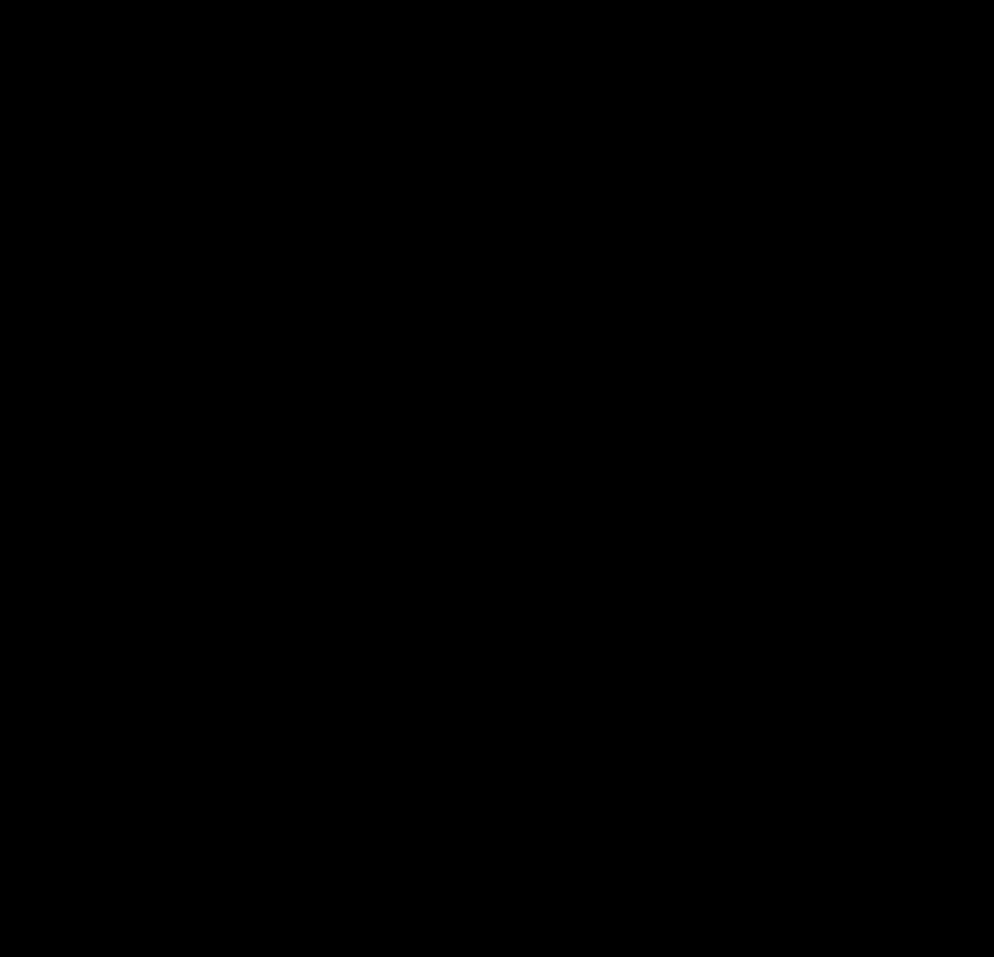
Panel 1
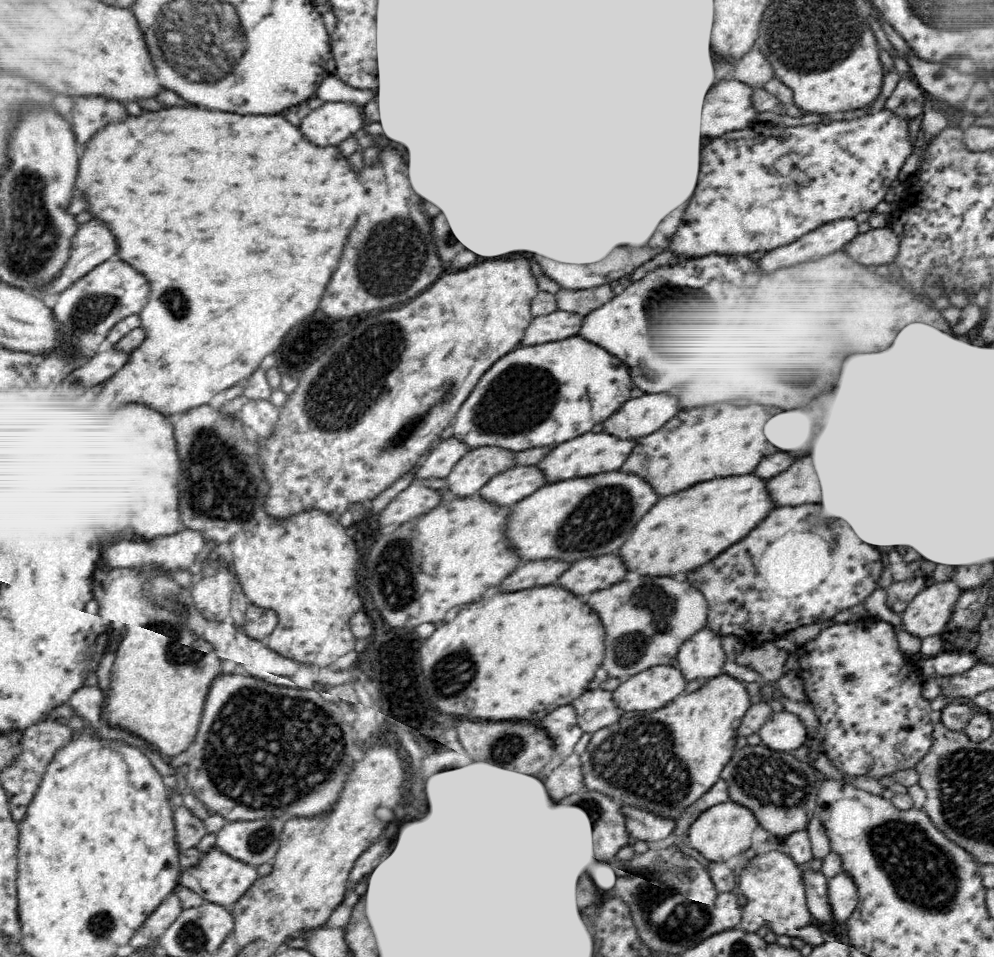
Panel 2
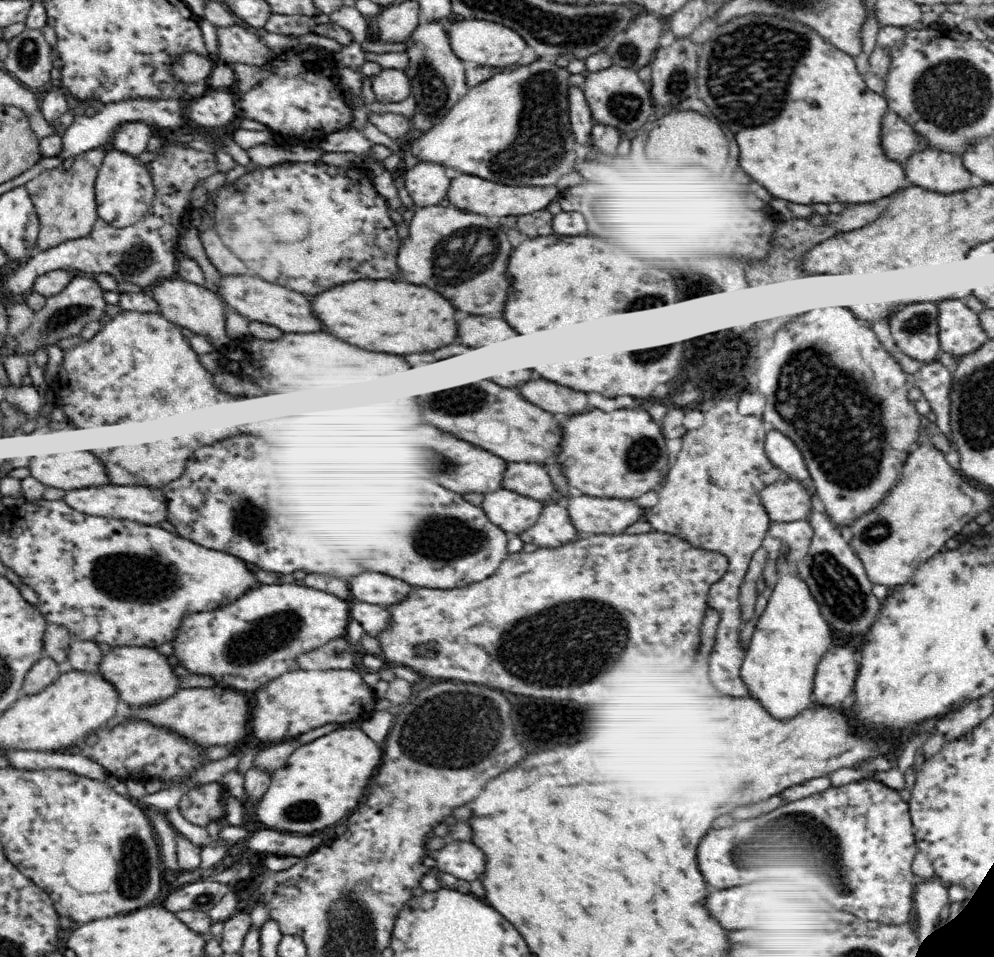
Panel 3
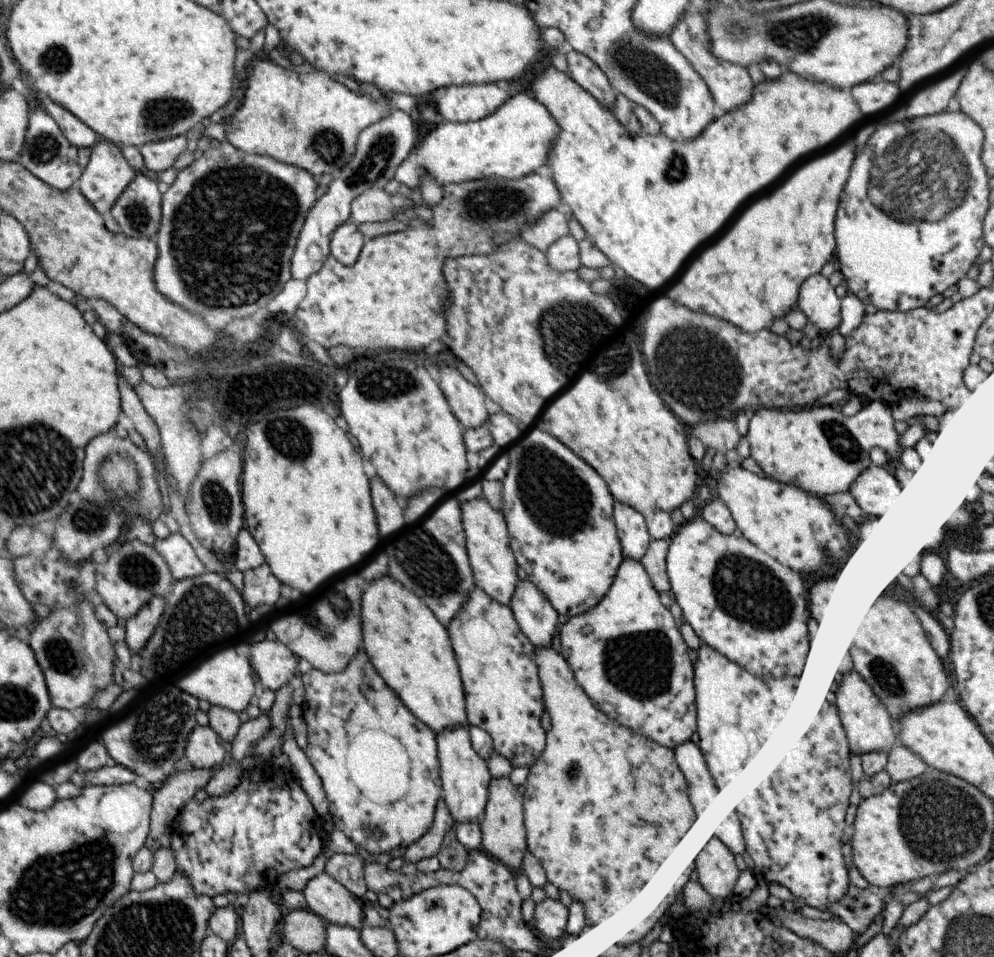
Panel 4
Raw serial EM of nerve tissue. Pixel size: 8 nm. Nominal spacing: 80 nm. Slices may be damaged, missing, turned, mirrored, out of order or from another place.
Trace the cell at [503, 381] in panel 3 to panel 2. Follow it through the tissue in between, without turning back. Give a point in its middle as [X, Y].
[585, 575]

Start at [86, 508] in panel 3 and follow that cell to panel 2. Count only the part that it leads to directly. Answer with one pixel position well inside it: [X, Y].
[832, 238]

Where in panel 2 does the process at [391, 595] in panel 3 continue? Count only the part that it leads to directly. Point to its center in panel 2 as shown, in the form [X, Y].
[556, 326]

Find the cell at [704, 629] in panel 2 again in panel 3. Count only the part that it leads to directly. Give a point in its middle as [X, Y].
[426, 183]

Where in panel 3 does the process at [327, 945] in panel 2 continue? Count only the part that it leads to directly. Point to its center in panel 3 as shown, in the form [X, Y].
[897, 142]

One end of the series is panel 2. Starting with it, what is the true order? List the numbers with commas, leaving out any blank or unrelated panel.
2, 4, 3

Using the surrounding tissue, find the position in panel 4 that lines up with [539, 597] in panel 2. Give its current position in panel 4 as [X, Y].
[369, 535]

